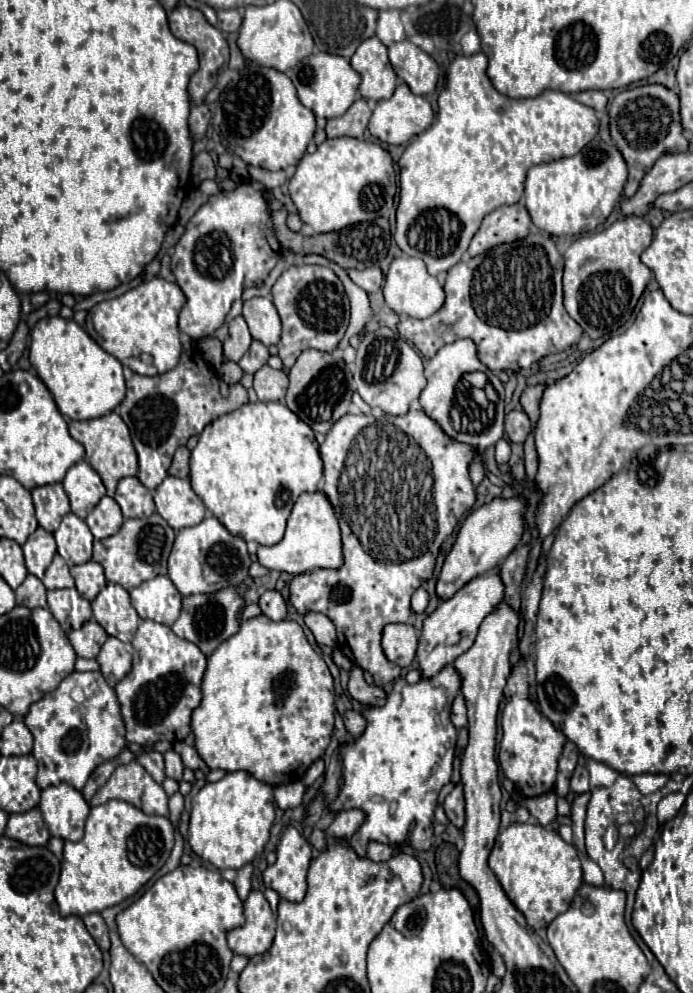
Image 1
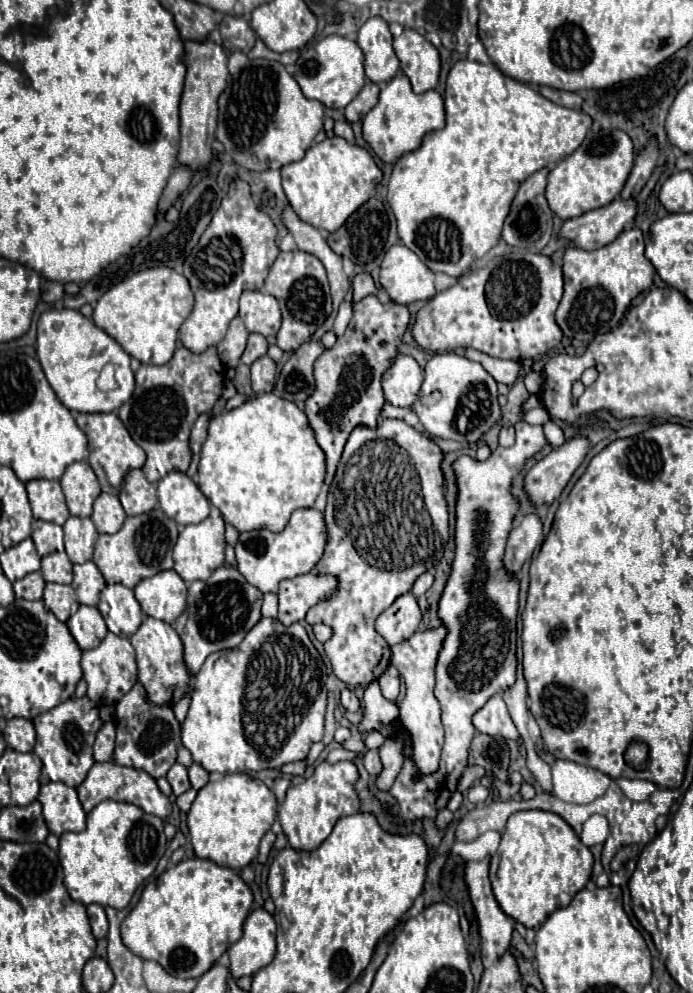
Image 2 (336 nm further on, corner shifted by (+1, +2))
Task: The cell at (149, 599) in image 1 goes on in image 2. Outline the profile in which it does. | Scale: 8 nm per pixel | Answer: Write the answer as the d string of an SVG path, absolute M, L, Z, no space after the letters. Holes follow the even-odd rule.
M164 570L142 580L134 588L134 594L148 616L168 624L172 624L184 612L188 596L186 582L174 570Z

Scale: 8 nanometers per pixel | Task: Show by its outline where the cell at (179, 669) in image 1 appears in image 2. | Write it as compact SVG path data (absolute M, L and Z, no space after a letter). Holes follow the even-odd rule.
M146 616L136 634L130 636L130 642L136 650L138 680L144 684L148 700L152 704L176 704L182 698L182 694L190 690L190 672L182 658L182 640L178 632L170 624Z

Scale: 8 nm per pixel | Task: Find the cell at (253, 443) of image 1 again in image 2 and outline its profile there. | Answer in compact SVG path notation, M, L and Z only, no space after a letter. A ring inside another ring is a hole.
M274 392L254 396L242 406L230 412L222 412L220 416L214 416L208 428L208 438L202 444L198 466L200 490L224 514L226 522L230 522L238 532L260 528L268 528L272 532L284 530L290 514L296 508L314 506L322 490L324 476L326 476L324 452L314 438L306 414L296 404L276 396Z

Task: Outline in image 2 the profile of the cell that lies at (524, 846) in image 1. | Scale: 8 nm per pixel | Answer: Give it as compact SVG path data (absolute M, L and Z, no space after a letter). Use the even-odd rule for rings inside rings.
M520 810L508 818L508 824L498 848L498 856L500 856L500 862L496 870L496 880L492 882L494 896L500 908L510 918L524 924L526 928L538 928L554 910L568 906L572 896L580 892L590 880L592 864L594 864L590 848L582 844L582 840L572 830L572 826L562 816L556 816L554 812L540 812L540 810Z

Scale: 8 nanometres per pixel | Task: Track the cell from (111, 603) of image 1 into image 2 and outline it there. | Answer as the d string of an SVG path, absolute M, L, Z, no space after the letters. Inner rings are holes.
M110 584L102 590L98 610L102 612L108 630L122 638L132 636L144 616L134 592L122 584Z

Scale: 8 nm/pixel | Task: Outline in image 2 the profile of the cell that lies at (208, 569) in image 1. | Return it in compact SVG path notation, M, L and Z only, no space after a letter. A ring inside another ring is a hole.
M208 516L200 524L188 524L178 536L174 546L174 570L182 576L184 582L208 580L208 576L224 564L224 520L220 516Z

